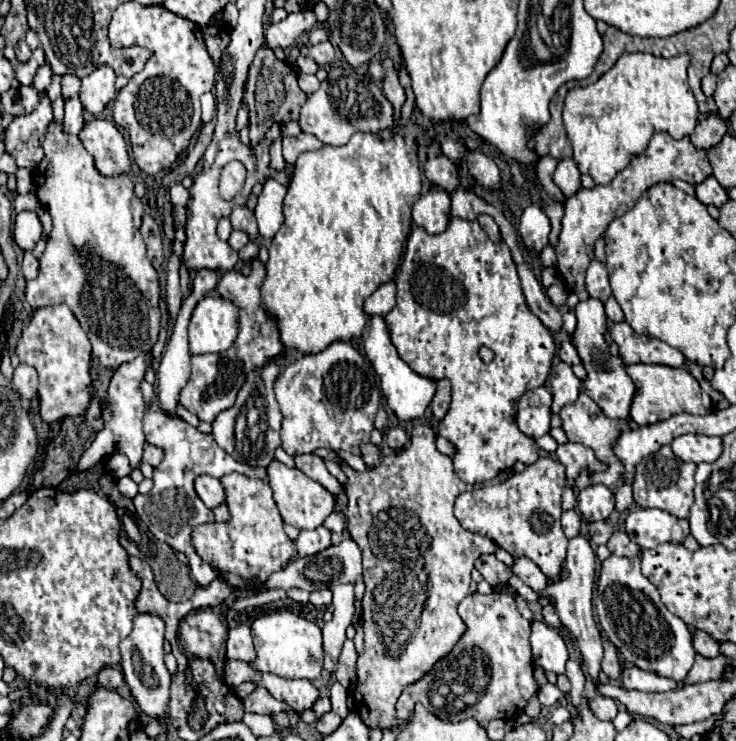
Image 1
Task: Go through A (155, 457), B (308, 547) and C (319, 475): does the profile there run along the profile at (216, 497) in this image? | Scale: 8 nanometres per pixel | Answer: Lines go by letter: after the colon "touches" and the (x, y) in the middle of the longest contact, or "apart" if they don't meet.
A: apart
B: apart
C: apart

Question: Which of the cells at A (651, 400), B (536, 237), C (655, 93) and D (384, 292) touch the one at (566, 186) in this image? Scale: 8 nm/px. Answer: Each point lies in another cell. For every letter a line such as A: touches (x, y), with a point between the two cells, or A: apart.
A: apart
B: apart
C: touches (577, 165)
D: apart

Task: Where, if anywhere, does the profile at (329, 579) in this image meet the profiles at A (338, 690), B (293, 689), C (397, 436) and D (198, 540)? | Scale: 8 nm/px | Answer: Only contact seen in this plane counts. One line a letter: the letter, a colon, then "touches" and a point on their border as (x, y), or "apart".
A: apart
B: apart
C: apart
D: touches (278, 570)

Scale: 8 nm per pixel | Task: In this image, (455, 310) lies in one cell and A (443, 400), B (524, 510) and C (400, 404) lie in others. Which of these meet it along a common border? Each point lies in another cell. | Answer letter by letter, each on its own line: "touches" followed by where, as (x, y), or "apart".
A: touches (450, 396)
B: touches (481, 484)
C: touches (401, 357)

